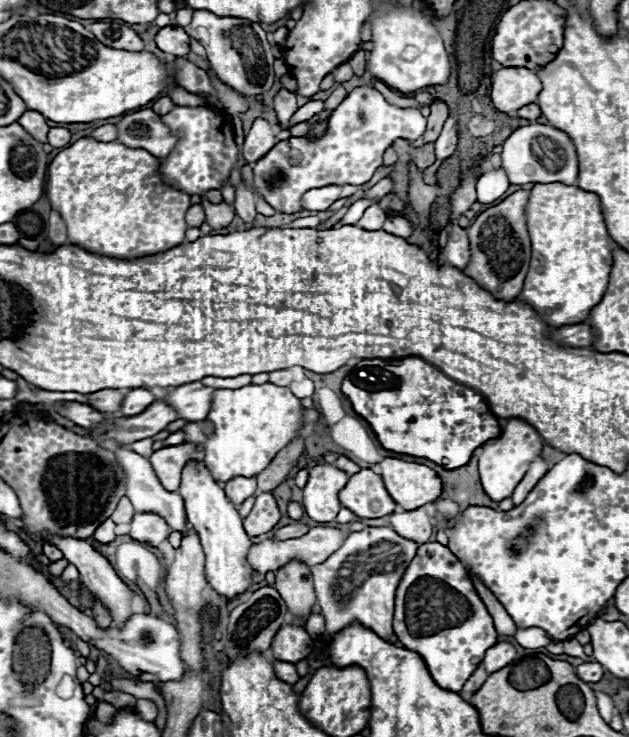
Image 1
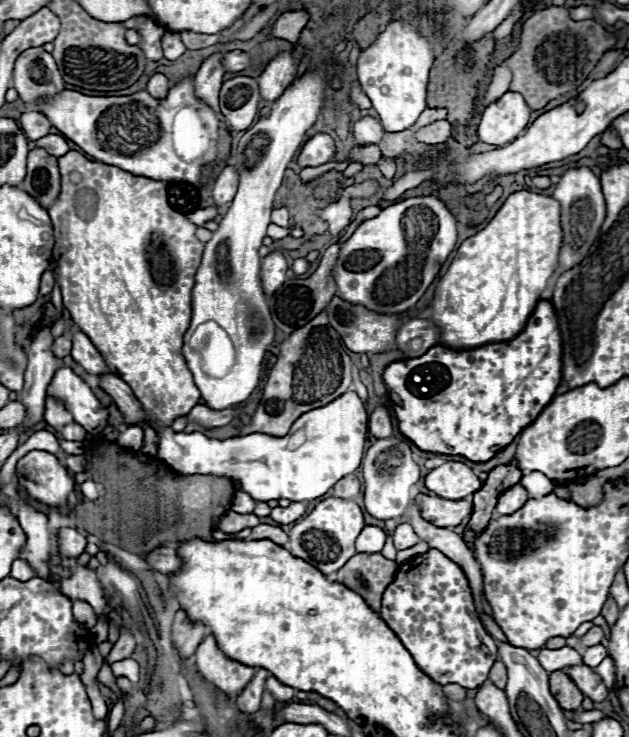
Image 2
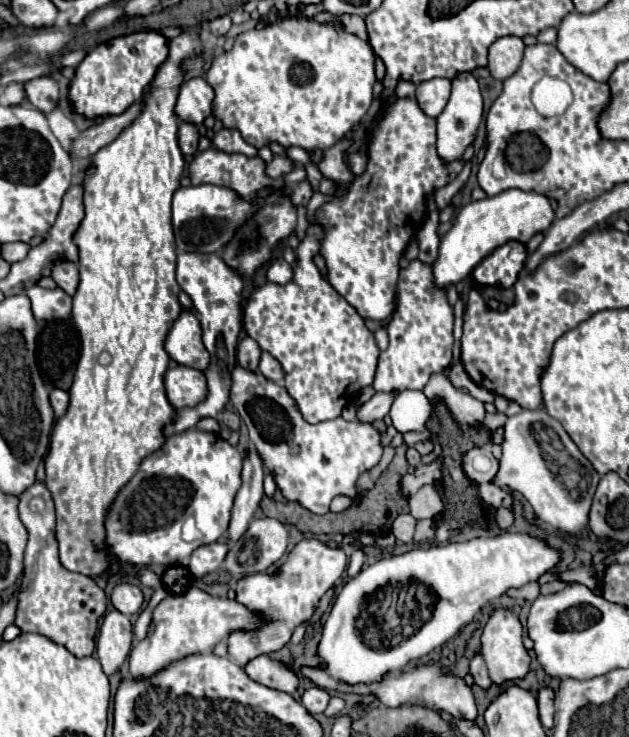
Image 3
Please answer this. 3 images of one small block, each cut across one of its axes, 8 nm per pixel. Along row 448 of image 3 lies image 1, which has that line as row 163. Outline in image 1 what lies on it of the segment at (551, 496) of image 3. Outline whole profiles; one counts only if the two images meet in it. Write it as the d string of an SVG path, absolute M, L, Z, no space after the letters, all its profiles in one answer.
M528 124L514 130L502 144L502 168L510 184L550 184L564 182L576 186L578 180L578 154L570 136L554 126Z

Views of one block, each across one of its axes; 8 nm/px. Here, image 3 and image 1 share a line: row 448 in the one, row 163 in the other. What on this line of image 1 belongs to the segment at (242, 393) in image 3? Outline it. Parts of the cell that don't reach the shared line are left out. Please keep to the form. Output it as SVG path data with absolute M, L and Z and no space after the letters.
M354 88L342 104L332 110L328 130L322 138L288 138L278 142L254 164L254 186L278 212L300 212L302 194L330 184L364 184L382 164L384 152L394 140L416 140L426 130L426 118L416 108L394 108L374 88Z

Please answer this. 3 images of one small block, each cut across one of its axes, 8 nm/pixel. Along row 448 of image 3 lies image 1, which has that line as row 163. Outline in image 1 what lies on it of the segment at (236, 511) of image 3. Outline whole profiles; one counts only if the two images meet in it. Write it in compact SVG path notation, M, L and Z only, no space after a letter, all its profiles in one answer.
M256 118L256 122L250 128L250 132L246 134L246 140L244 140L244 146L242 146L242 156L246 158L246 162L254 164L264 154L268 154L268 150L274 144L276 144L276 140L274 140L274 128L266 120Z

